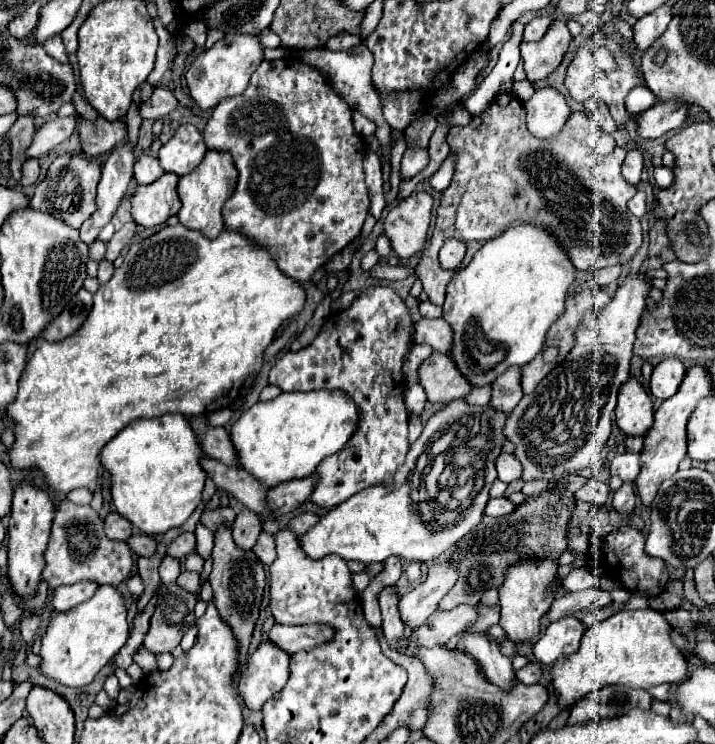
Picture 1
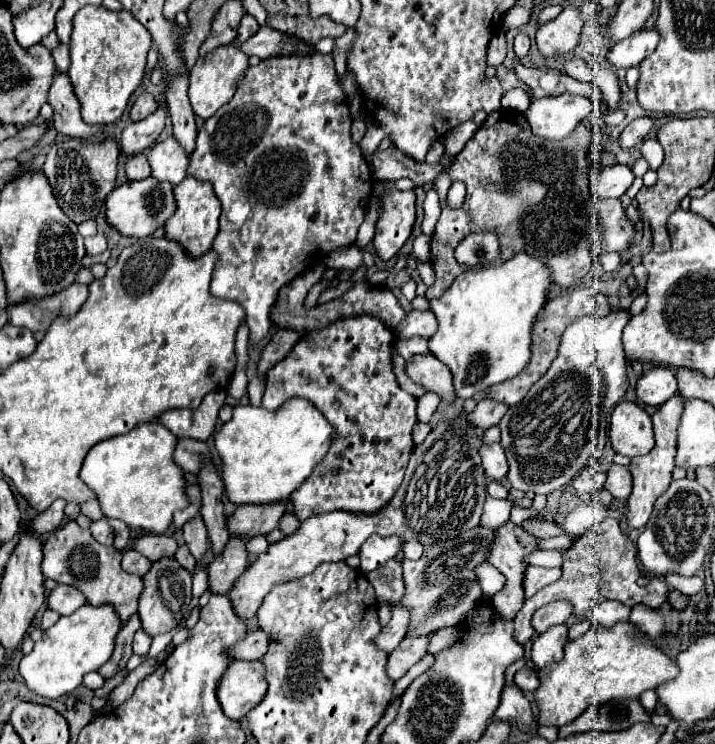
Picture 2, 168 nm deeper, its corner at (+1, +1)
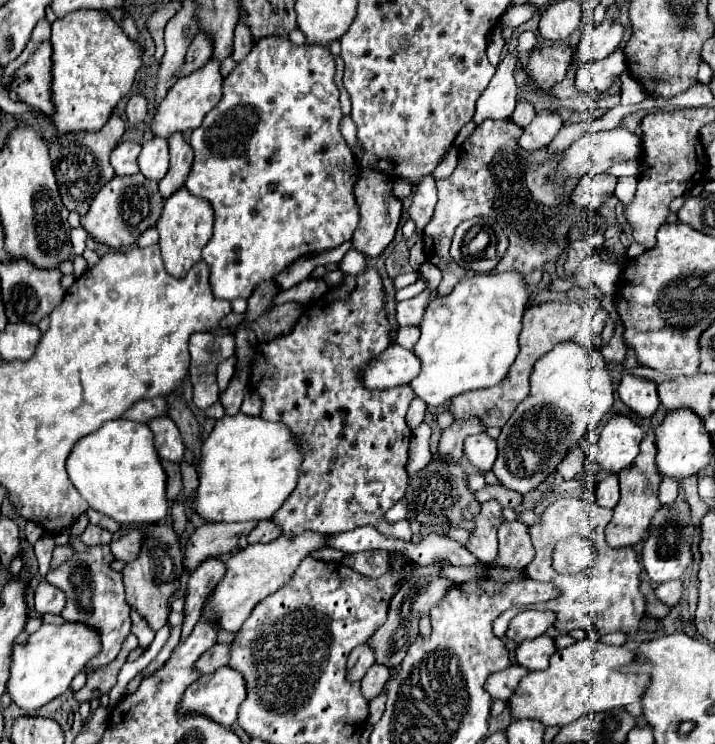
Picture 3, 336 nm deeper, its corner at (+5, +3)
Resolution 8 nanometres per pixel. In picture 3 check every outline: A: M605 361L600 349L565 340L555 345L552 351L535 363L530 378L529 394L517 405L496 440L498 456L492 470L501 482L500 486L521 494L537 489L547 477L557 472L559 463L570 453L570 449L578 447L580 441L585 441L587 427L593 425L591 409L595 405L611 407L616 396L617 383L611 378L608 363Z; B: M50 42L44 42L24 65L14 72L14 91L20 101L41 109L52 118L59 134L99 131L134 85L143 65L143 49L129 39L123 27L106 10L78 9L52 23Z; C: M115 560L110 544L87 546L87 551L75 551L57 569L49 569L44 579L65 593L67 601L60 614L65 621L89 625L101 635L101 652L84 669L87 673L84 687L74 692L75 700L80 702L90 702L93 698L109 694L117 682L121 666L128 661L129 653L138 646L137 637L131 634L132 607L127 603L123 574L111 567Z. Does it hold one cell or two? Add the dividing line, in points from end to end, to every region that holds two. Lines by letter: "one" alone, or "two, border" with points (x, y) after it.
A: one
B: two, border (50, 42), (52, 49), (50, 68), (52, 74), (51, 96), (54, 104), (52, 118)
C: two, border (130, 634), (122, 641), (120, 649), (112, 660), (105, 664), (94, 666), (87, 673)

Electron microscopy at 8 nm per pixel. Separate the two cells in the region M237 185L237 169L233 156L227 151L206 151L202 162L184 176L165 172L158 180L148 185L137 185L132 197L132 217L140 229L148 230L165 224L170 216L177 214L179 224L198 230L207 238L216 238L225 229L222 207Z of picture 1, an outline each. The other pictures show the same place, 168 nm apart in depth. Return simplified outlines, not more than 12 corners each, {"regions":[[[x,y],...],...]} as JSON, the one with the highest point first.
{"regions":[[[227,151],[180,177],[179,224],[216,238],[237,185]],[[165,172],[137,185],[132,217],[140,229],[178,215],[181,176]]]}

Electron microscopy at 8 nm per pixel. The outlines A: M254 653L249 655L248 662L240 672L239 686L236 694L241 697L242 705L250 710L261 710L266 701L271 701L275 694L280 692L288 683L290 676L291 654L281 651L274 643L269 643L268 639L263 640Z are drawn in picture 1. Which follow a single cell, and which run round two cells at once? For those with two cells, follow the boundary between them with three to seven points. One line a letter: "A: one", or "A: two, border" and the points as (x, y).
A: one

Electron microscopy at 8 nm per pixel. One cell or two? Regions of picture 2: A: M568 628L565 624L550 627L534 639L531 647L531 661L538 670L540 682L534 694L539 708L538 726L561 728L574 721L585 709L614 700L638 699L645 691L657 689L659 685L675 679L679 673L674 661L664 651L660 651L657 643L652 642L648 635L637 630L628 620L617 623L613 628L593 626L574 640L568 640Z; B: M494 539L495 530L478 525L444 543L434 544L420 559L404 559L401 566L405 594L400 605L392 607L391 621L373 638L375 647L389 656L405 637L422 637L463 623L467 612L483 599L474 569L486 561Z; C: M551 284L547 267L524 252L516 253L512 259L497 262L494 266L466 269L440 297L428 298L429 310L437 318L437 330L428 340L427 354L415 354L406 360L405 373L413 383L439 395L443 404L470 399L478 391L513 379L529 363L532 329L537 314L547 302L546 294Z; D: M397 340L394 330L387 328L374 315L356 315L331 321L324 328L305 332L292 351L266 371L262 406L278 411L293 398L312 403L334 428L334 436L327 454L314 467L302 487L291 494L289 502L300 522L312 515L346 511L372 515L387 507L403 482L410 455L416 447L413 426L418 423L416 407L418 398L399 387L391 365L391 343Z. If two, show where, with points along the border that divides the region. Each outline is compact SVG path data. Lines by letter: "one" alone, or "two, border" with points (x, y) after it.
A: two, border (568, 640), (563, 647), (563, 656), (560, 659), (537, 669)
B: two, border (400, 605), (409, 609), (409, 624), (406, 627), (405, 636)
C: two, border (429, 352), (450, 372), (453, 392), (457, 401)
D: one

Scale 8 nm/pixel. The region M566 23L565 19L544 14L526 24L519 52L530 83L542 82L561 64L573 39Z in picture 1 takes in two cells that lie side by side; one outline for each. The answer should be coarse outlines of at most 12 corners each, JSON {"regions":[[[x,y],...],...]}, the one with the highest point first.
{"regions":[[[552,14],[532,18],[523,30],[523,41],[542,39],[554,20]],[[567,20],[552,22],[543,38],[522,41],[530,83],[558,68],[573,39]]]}

